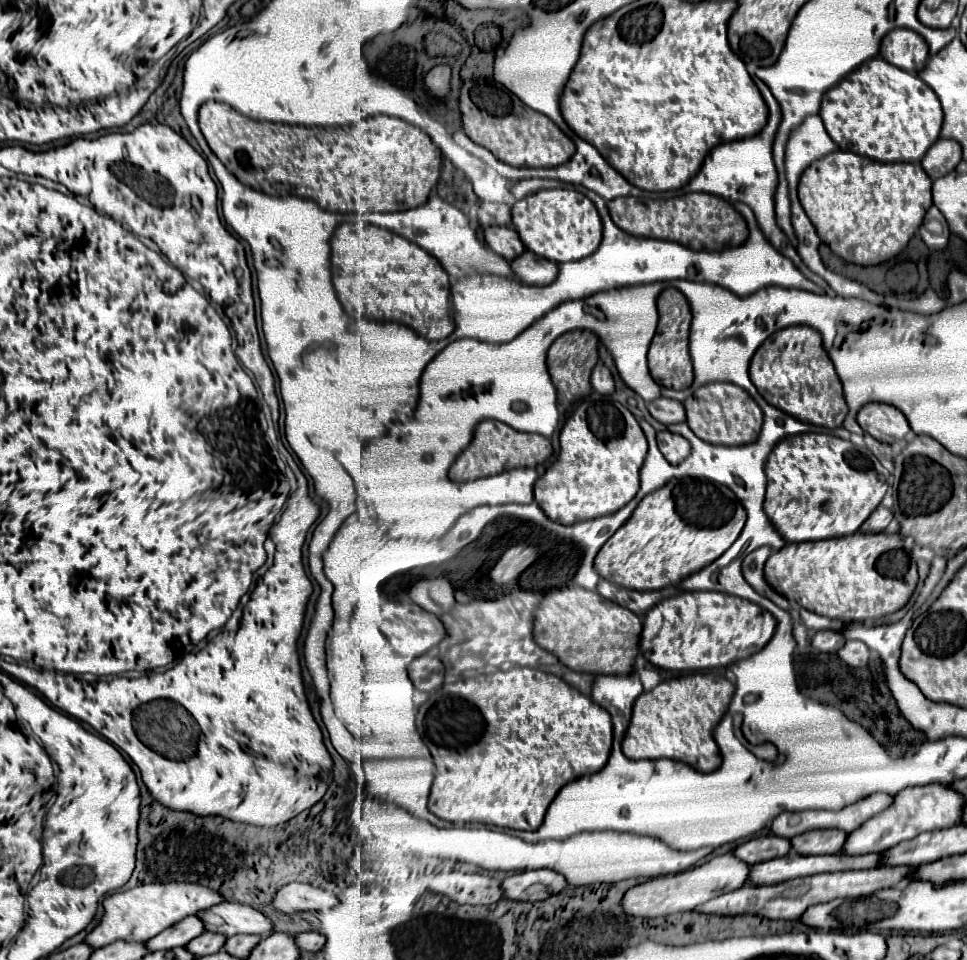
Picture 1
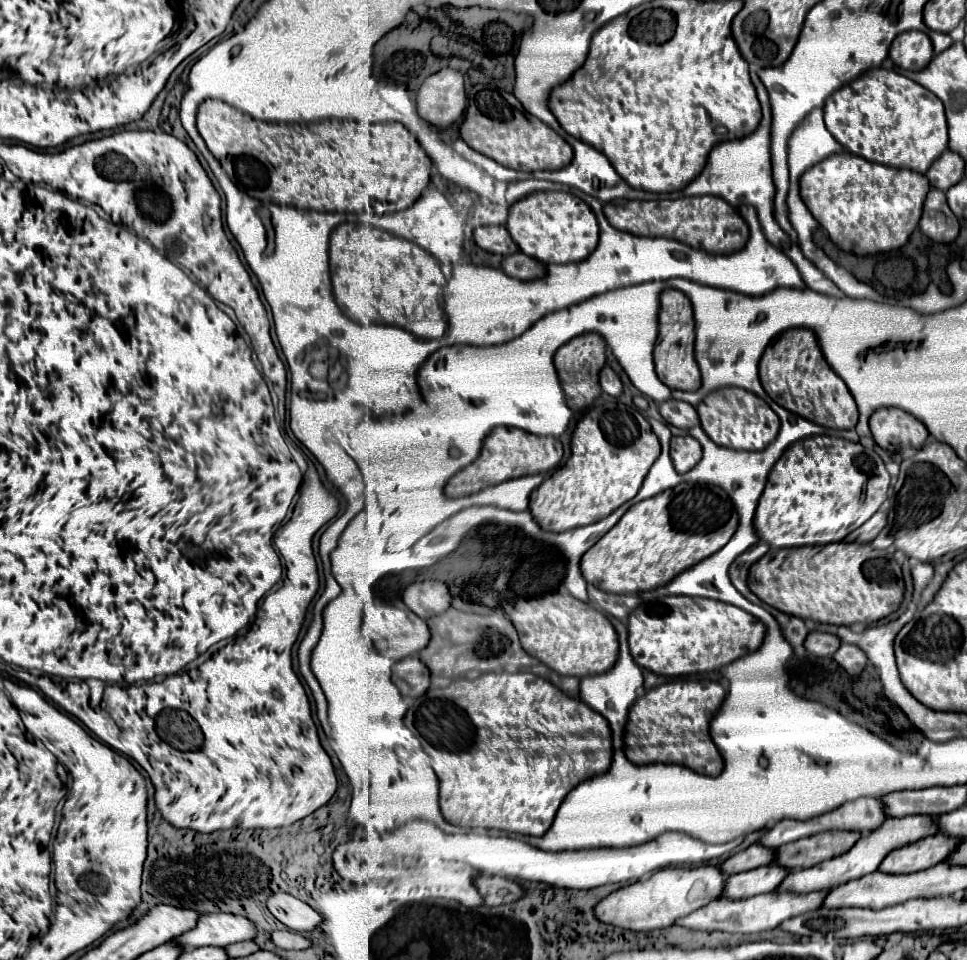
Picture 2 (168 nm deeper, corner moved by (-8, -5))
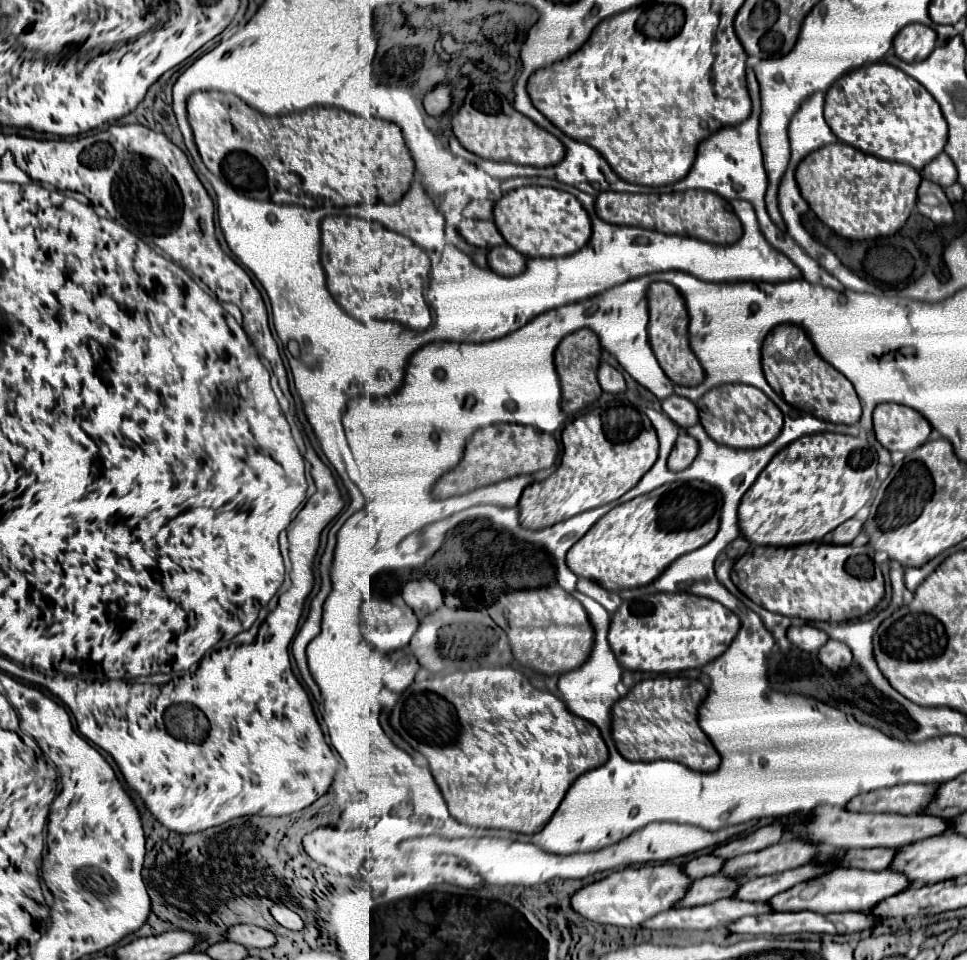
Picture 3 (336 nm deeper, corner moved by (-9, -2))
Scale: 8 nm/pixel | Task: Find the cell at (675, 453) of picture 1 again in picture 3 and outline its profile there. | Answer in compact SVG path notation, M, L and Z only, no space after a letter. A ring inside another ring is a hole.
M681 432L673 450L671 450L671 454L669 454L669 458L667 458L669 470L673 470L673 472L685 470L693 462L693 458L697 456L697 450L699 450L697 440L693 436Z

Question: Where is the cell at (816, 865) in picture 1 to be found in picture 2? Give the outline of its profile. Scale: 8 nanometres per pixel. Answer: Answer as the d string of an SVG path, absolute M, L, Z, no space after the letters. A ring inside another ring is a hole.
M778 863L760 867L760 869L752 869L752 871L744 871L738 875L730 875L724 887L724 897L730 899L748 899L760 893L772 893L776 891L776 885L780 885L784 881L784 877L788 875L788 869L784 869Z

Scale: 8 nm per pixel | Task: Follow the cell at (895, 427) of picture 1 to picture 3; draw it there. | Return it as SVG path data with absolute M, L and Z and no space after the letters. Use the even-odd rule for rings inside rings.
M879 404L873 412L873 428L877 440L889 452L911 452L931 432L931 424L917 410L901 404Z

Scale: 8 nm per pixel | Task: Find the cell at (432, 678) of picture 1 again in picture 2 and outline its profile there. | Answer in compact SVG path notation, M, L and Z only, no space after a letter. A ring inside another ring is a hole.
M418 655L398 661L394 665L392 679L406 697L422 697L430 689L430 669Z

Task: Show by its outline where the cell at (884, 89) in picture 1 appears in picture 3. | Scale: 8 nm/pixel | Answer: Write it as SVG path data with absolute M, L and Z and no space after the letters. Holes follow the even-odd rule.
M883 62L861 66L845 74L845 78L837 80L825 94L825 120L841 142L883 160L909 164L915 170L921 170L935 156L939 156L947 144L947 122L935 98L917 80L909 78L899 68Z

